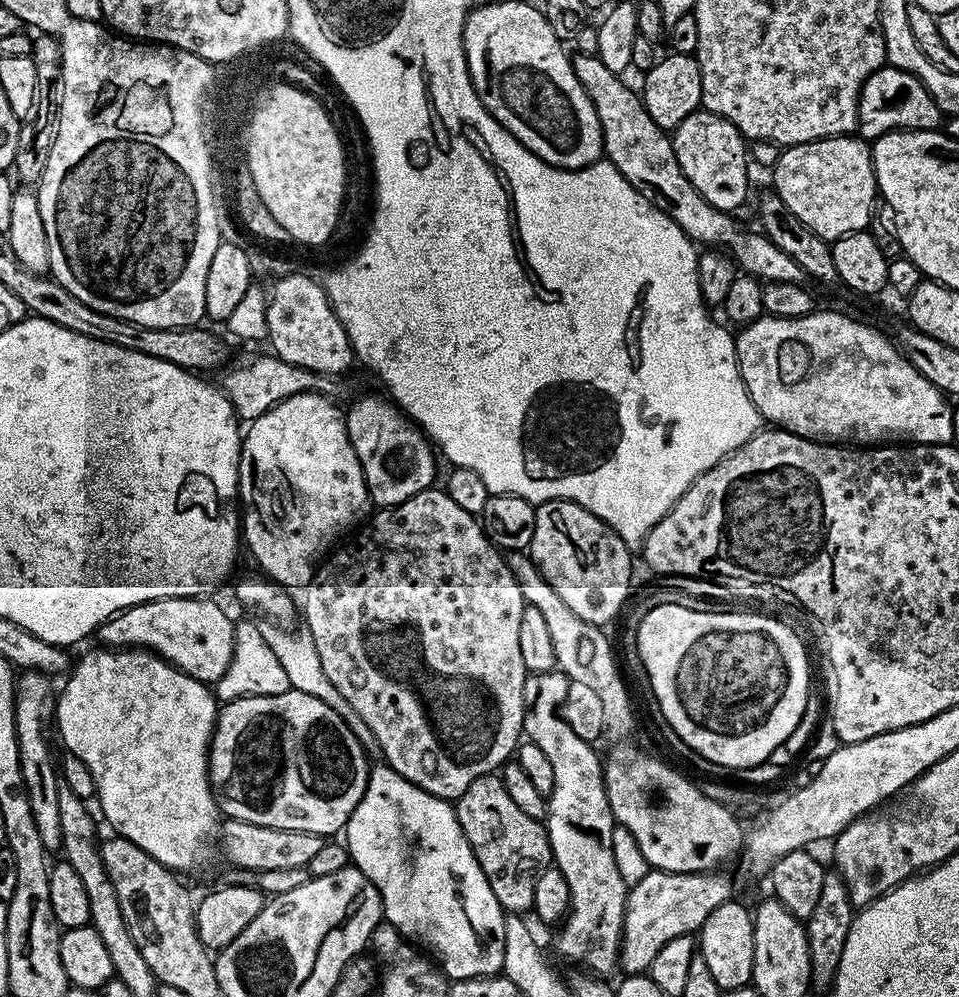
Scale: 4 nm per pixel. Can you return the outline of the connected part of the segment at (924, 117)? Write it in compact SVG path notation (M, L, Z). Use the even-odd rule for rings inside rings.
M885 66L879 68L860 91L860 123L858 132L865 141L871 142L884 136L887 132L897 130L919 130L930 132L939 129L942 113L934 97L928 92L923 82L914 74L901 68Z

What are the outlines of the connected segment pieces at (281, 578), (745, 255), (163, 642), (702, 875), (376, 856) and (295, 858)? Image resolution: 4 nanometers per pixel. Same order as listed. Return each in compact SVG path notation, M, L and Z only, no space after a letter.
M303 392L274 405L269 412L262 414L257 420L251 421L247 425L242 436L240 446L240 494L242 501L242 540L252 551L254 559L260 563L260 568L265 577L273 584L279 584L281 588L289 590L302 590L312 581L318 565L329 555L330 549L337 543L336 539L347 530L351 524L360 526L369 519L370 511L373 507L372 498L368 495L366 478L362 466L358 462L358 454L354 454L354 446L348 437L348 422L343 411L340 412L328 401L327 395L318 392Z
M577 55L572 60L572 69L598 114L604 139L604 156L609 164L613 164L624 175L626 182L630 182L630 186L634 186L634 190L642 194L642 198L666 213L691 238L693 244L715 246L731 254L735 267L741 273L754 276L769 285L772 283L772 286L805 283L802 266L798 266L798 262L794 262L790 254L778 250L778 246L774 246L774 242L770 242L763 231L751 232L750 229L743 228L735 220L735 215L711 208L706 198L702 198L702 194L694 190L694 186L680 172L669 133L659 128L654 118L650 118L639 91L631 92L620 81L623 79L610 71L596 56Z
M187 596L147 600L145 604L128 608L106 621L98 630L99 636L99 643L113 650L147 648L190 674L190 678L212 686L224 677L232 661L236 624L212 598Z
M659 870L645 871L642 882L631 885L628 890L628 901L624 911L624 933L620 939L620 954L618 964L628 974L647 973L649 966L658 955L658 950L670 942L670 938L699 933L700 928L718 910L718 906L729 903L732 896L732 880L723 876L723 871L710 872L661 872Z
M373 767L366 790L354 814L350 814L347 832L346 847L351 863L380 892L383 919L393 924L401 936L411 938L417 945L425 944L449 981L494 976L503 969L506 913L498 898L494 898L494 890L490 890L490 882L486 882L486 874L478 866L478 858L474 858L474 850L449 801L410 783L393 768Z
M225 819L218 828L218 844L224 847L224 852L229 856L231 867L245 868L246 870L292 870L294 868L307 868L308 863L321 850L325 837L307 832L306 830L278 830L270 826L254 826L250 822Z

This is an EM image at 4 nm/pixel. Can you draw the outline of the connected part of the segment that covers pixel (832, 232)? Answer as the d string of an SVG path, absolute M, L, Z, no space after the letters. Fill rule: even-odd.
M859 135L827 136L825 140L815 140L809 144L793 144L785 147L780 153L775 168L770 176L774 183L774 191L790 206L790 210L814 234L822 239L835 242L851 232L862 232L872 221L872 210L878 200L876 187L876 171L872 165L872 149Z

